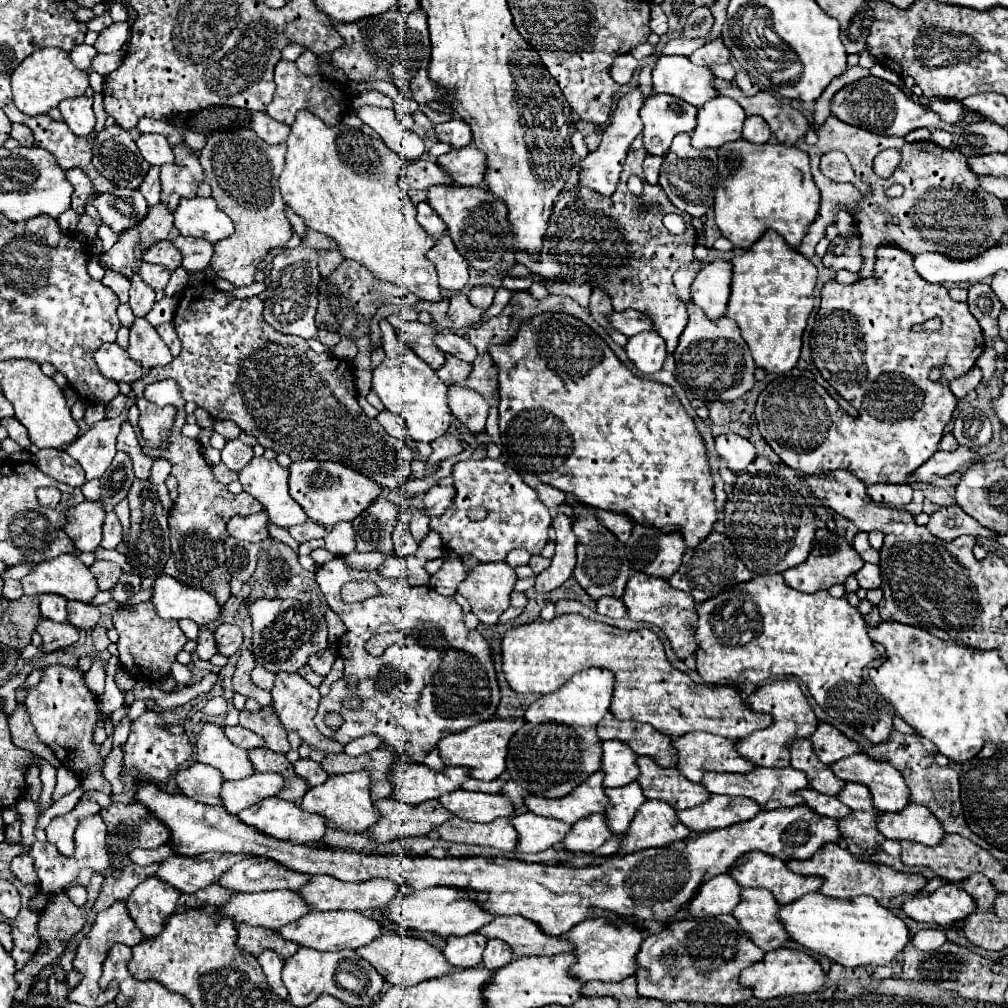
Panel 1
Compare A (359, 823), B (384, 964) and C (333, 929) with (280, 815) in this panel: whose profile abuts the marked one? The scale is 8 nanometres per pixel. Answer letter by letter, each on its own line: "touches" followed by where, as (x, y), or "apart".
A: touches (313, 813)
B: apart
C: apart

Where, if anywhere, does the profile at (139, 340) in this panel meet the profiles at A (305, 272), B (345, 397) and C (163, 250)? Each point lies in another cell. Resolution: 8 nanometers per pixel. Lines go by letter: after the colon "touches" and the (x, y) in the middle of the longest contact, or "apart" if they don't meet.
A: apart
B: touches (163, 365)
C: apart

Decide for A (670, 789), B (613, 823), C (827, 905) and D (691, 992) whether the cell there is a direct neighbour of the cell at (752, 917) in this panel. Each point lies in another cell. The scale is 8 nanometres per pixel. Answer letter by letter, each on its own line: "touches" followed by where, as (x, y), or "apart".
A: apart
B: apart
C: touches (781, 924)
D: touches (746, 934)

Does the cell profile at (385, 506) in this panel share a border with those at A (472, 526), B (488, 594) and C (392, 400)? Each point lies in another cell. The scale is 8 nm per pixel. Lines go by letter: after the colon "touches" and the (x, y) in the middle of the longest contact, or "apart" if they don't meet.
A: apart
B: apart
C: apart

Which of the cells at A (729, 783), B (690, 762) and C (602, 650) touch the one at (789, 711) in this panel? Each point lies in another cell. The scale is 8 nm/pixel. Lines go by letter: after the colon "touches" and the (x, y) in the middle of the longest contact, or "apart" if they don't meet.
A: touches (771, 767)
B: touches (742, 757)
C: touches (757, 712)

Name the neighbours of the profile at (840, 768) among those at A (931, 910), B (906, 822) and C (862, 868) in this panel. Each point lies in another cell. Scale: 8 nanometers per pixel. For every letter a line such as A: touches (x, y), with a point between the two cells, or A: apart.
A: apart
B: touches (894, 810)
C: apart

